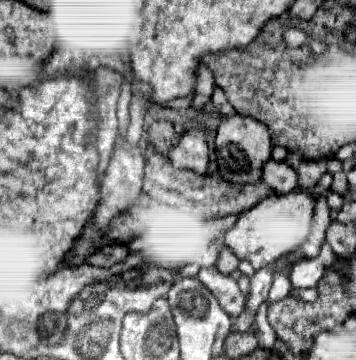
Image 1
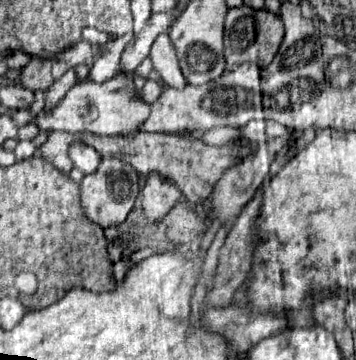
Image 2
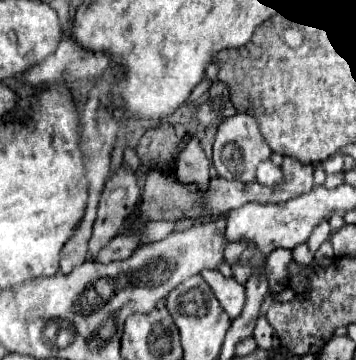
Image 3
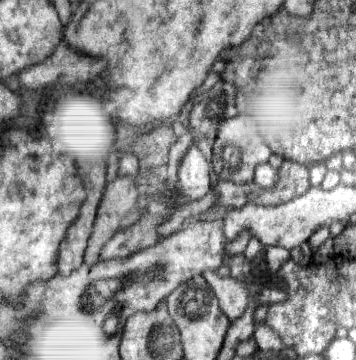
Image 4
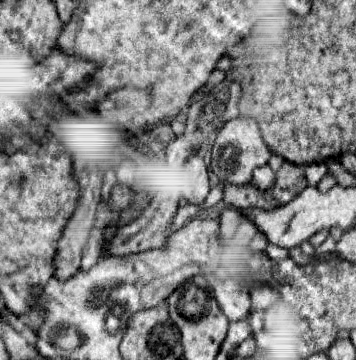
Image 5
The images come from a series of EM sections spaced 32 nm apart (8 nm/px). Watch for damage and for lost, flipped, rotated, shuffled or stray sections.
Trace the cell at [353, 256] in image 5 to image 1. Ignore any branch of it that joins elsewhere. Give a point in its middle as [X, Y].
[342, 237]

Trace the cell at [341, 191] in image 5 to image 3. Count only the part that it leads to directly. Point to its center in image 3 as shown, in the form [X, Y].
[268, 227]

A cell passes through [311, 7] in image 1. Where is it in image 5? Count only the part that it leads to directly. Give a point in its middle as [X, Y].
[298, 0]

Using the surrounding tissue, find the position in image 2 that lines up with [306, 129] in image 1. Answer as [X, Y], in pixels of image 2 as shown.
[41, 191]

